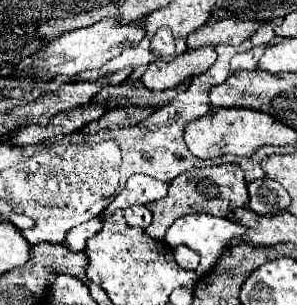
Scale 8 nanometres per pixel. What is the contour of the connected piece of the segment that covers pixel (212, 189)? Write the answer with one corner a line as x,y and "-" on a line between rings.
237,164
193,168
171,180
169,194
165,198
147,204
147,208
153,212
153,222
151,226
147,226
145,234
153,240
163,240
167,228
181,216
187,216
191,212
211,212
215,216
229,216
233,208
245,206
247,200
247,184
243,184
243,170

